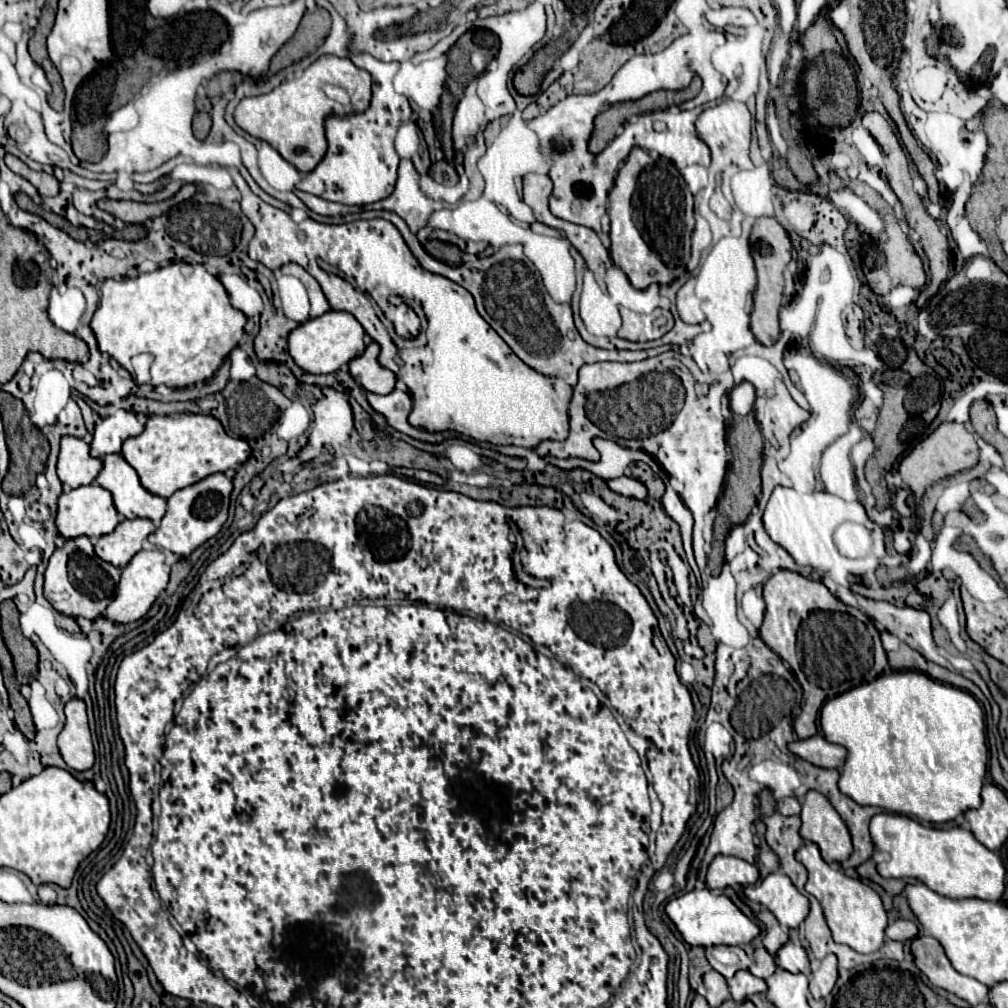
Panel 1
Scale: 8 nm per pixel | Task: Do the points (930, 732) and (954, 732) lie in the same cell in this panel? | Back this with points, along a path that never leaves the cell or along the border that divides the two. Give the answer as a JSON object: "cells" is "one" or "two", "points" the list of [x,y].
{"cells":"one","points":[[942,739]]}

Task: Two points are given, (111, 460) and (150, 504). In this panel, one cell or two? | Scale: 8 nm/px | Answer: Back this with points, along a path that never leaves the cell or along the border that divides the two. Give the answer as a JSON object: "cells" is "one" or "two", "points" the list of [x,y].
{"cells":"one","points":[[128,482]]}

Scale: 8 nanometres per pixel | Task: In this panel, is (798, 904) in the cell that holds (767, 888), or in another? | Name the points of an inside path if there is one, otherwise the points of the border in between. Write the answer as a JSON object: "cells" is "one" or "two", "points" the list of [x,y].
{"cells":"one","points":[[794,907]]}

